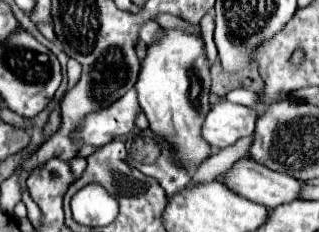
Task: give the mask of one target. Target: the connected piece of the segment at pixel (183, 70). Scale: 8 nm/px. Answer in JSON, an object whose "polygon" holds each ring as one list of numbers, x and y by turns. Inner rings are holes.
{"polygon":[[163,30,163,36,149,46,147,56,141,62,141,74,135,90,149,120,149,128,171,144,175,162,179,162,185,170,211,156,211,146,201,138,205,114,211,110,209,86,211,76,203,40,183,30]]}

